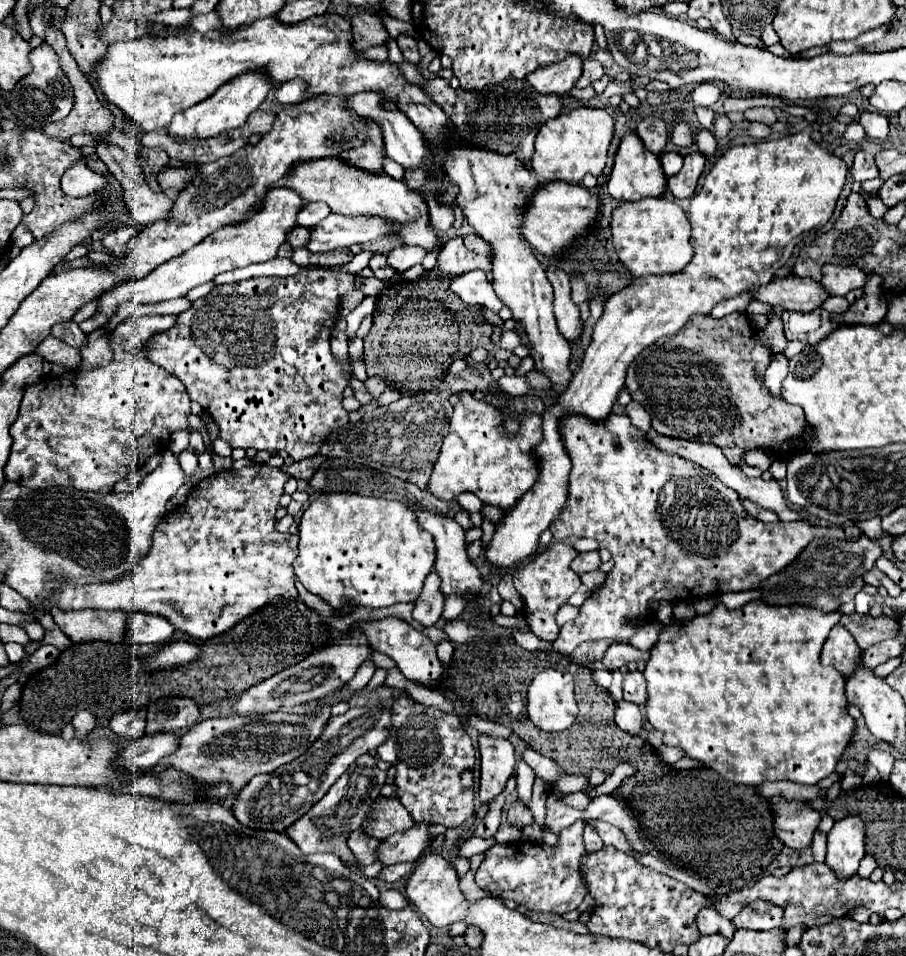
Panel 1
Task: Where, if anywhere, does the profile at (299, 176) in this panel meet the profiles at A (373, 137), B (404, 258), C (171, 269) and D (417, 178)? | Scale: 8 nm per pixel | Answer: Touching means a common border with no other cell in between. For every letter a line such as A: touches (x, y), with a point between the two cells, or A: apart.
A: touches (358, 167)
B: touches (416, 245)
C: touches (294, 191)
D: touches (410, 187)

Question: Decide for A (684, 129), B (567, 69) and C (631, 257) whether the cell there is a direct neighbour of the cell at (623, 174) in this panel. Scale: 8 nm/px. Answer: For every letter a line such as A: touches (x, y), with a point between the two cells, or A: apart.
A: apart
B: apart
C: touches (643, 197)

